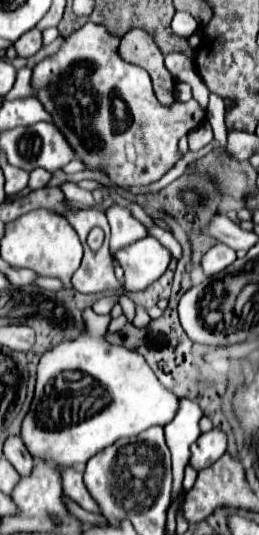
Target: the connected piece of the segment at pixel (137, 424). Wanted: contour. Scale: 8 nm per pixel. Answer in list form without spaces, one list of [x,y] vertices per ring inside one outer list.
[[[87,308],[83,318],[87,328],[85,336],[79,336],[73,342],[63,342],[43,354],[37,366],[37,386],[31,412],[25,416],[21,428],[21,438],[35,458],[53,460],[61,466],[85,464],[93,454],[105,450],[109,444],[115,444],[119,438],[137,436],[149,426],[165,426],[173,420],[179,408],[179,398],[161,386],[145,358],[141,358],[137,352],[107,344],[103,340],[111,316],[99,316]]]

